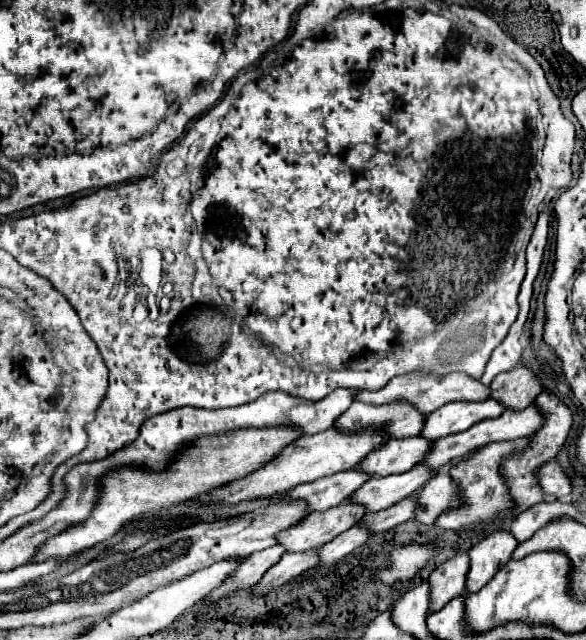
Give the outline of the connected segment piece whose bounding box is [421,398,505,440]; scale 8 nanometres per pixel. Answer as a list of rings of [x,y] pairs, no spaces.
[[[493,398],[485,402],[449,402],[439,410],[427,414],[421,436],[429,440],[437,440],[449,434],[457,434],[481,420],[501,416],[503,410],[505,406],[501,402],[495,402]]]

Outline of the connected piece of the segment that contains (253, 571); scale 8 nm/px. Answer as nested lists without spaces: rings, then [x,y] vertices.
[[[277,544],[277,546],[271,546],[271,548],[261,550],[261,552],[257,552],[257,554],[251,554],[249,558],[243,560],[243,564],[241,564],[217,590],[213,590],[213,592],[207,596],[207,600],[213,602],[213,600],[219,600],[219,598],[225,598],[225,596],[233,594],[235,590],[249,588],[249,586],[257,584],[257,582],[263,578],[263,574],[265,574],[271,566],[275,566],[277,560],[281,560],[281,556],[283,556],[285,552],[287,552],[287,550],[285,550],[281,544]]]

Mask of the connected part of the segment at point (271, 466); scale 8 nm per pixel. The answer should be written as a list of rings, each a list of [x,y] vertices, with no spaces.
[[[329,428],[329,430],[317,432],[309,438],[301,436],[299,440],[289,444],[267,466],[263,466],[263,468],[251,472],[249,476],[235,480],[223,488],[217,488],[217,490],[211,490],[209,494],[203,494],[201,500],[223,500],[225,504],[237,504],[239,500],[265,498],[265,496],[281,494],[281,492],[291,490],[297,484],[313,482],[313,480],[323,478],[323,476],[331,476],[331,474],[337,474],[343,470],[357,468],[365,460],[365,456],[369,456],[377,446],[383,446],[385,442],[389,442],[389,438],[381,438],[381,430],[377,430],[377,434],[369,434],[369,430],[365,430],[365,434],[341,434],[341,430]]]

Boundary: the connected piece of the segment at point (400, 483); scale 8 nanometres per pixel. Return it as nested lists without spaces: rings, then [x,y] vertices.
[[[417,464],[413,470],[407,470],[403,474],[371,478],[351,496],[351,500],[363,504],[367,512],[379,512],[421,490],[421,486],[425,486],[425,482],[429,482],[433,474],[435,472],[431,470],[431,466]]]

